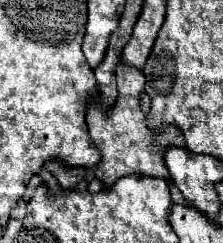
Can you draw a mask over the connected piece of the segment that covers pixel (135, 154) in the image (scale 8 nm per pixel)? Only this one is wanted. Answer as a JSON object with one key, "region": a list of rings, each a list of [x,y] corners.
{"region":[[[120,65],[120,71],[116,71],[116,77],[118,77],[116,105],[106,111],[104,107],[98,105],[100,97],[96,95],[94,103],[88,107],[88,113],[86,113],[90,135],[96,143],[96,147],[102,151],[102,159],[96,167],[96,179],[102,181],[104,187],[110,187],[120,177],[126,177],[126,175],[154,175],[154,177],[168,181],[170,195],[176,205],[186,205],[184,195],[170,181],[170,175],[168,175],[168,169],[164,163],[164,153],[168,147],[184,147],[182,131],[176,127],[164,127],[164,131],[156,135],[148,129],[146,115],[140,109],[140,91],[144,89],[144,81],[146,81],[142,71],[128,67],[128,65]]]}

